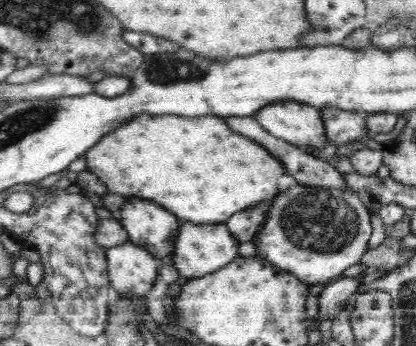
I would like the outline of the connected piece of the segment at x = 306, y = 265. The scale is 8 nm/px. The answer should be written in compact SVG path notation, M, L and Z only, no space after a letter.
M293 181L277 196L252 241L271 264L290 271L301 282L317 284L336 280L349 266L360 262L368 250L373 228L370 211L357 194Z

